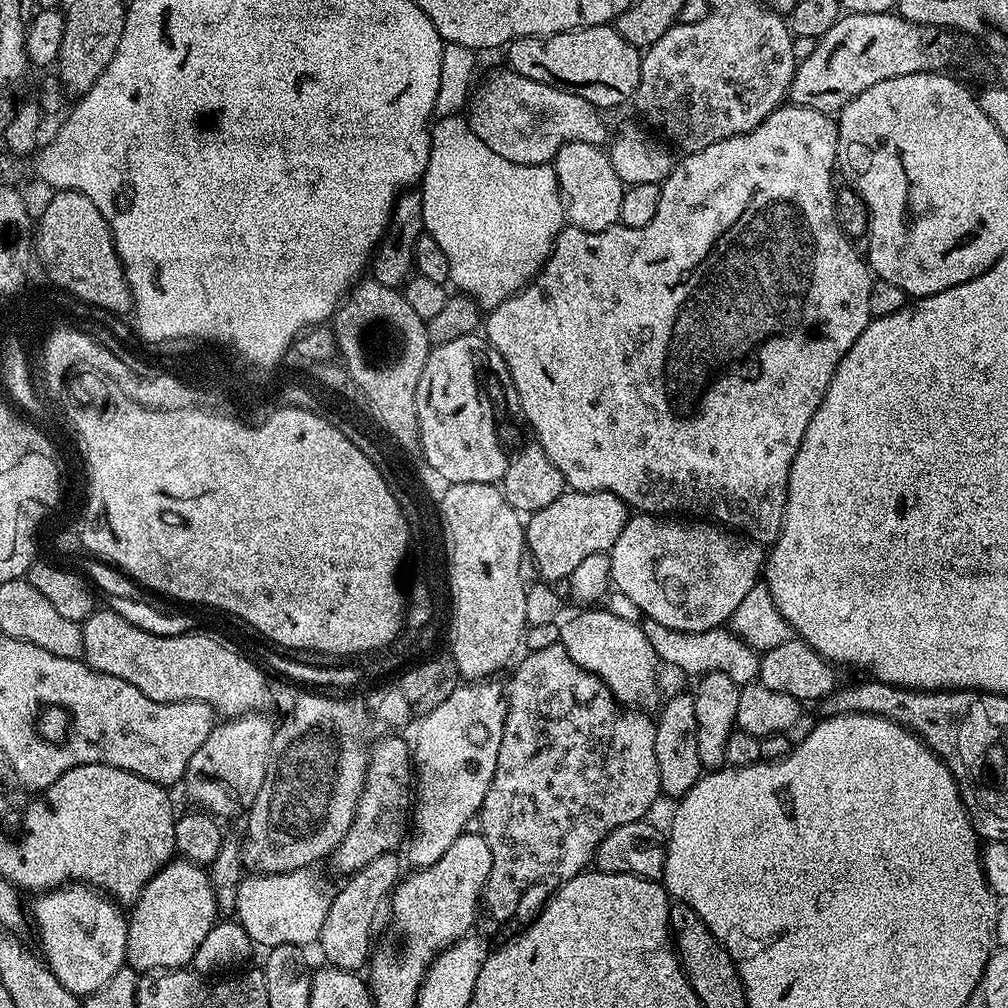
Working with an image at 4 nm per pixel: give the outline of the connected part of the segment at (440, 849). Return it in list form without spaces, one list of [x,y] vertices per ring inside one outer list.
[[[489,678],[473,681],[471,684],[457,685],[446,701],[436,706],[430,714],[417,723],[416,736],[412,738],[414,769],[412,825],[405,847],[406,854],[404,853],[405,859],[408,858],[412,864],[411,867],[419,870],[438,862],[458,837],[464,834],[469,821],[475,819],[479,813],[497,766],[506,708],[506,690],[503,683]]]

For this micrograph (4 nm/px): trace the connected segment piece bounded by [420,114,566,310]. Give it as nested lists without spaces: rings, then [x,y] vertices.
[[[456,115],[456,196],[436,196],[436,200],[444,200],[444,204],[448,204],[448,200],[456,200],[456,216],[444,216],[444,220],[440,220],[440,216],[436,216],[436,220],[432,220],[432,196],[425,196],[420,192],[422,198],[422,218],[424,219],[424,232],[434,238],[434,242],[438,242],[438,246],[446,253],[446,262],[450,262],[450,274],[448,279],[451,285],[454,285],[463,295],[471,297],[483,309],[491,310],[496,308],[506,298],[514,296],[528,283],[535,279],[540,269],[547,263],[547,258],[552,252],[553,242],[556,240],[560,229],[565,225],[563,204],[560,198],[560,188],[557,186],[556,171],[553,165],[520,165],[514,164],[500,155],[493,152],[487,147],[474,132],[472,132],[468,121],[461,115]]]

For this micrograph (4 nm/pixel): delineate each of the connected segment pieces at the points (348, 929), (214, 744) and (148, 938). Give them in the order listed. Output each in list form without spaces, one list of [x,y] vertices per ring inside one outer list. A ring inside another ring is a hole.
[[[396,852],[382,854],[349,875],[337,892],[335,889],[334,895],[328,901],[326,922],[322,922],[318,941],[319,955],[324,960],[330,956],[356,956],[356,960],[336,960],[331,967],[339,968],[344,964],[342,970],[359,973],[369,963],[370,953],[373,951],[372,923],[376,920],[376,911],[379,910],[380,903],[389,899],[392,889],[402,879],[400,862],[402,864],[401,857]]]
[[[258,712],[248,713],[217,723],[191,758],[192,770],[196,774],[216,774],[224,778],[225,783],[234,786],[236,793],[244,800],[254,800],[262,788],[276,729],[274,724],[260,715]]]
[[[183,858],[173,859],[160,869],[131,905],[128,916],[127,967],[147,974],[157,970],[175,970],[191,965],[198,946],[218,923],[216,899],[207,871]]]

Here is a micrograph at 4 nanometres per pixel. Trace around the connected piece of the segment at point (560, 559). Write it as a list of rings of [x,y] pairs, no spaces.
[[[566,490],[550,506],[531,513],[526,520],[526,552],[536,563],[543,579],[567,581],[578,562],[590,554],[609,553],[630,517],[623,500],[609,492],[574,492]]]

